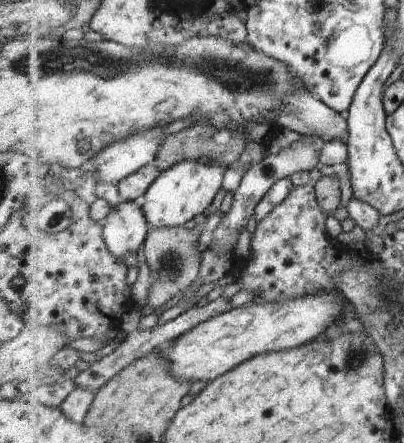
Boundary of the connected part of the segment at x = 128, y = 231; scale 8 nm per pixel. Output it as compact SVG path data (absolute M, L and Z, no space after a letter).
M141 201L118 204L103 222L104 239L117 258L135 252L146 241L150 227Z

